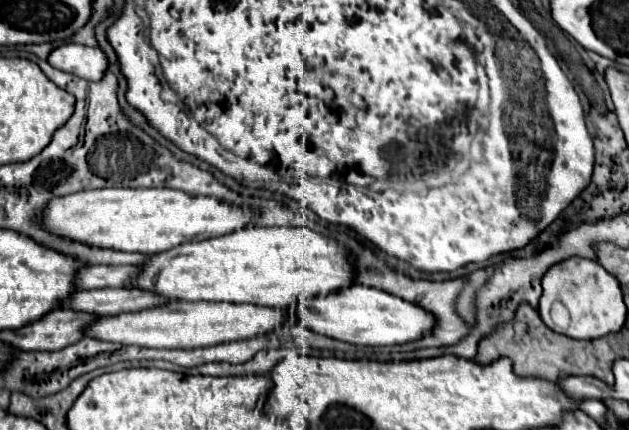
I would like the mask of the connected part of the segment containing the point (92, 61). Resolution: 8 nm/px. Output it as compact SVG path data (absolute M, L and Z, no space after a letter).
M76 43L56 47L48 55L48 63L60 71L78 75L86 81L100 81L108 67L106 55L98 47L86 47Z

